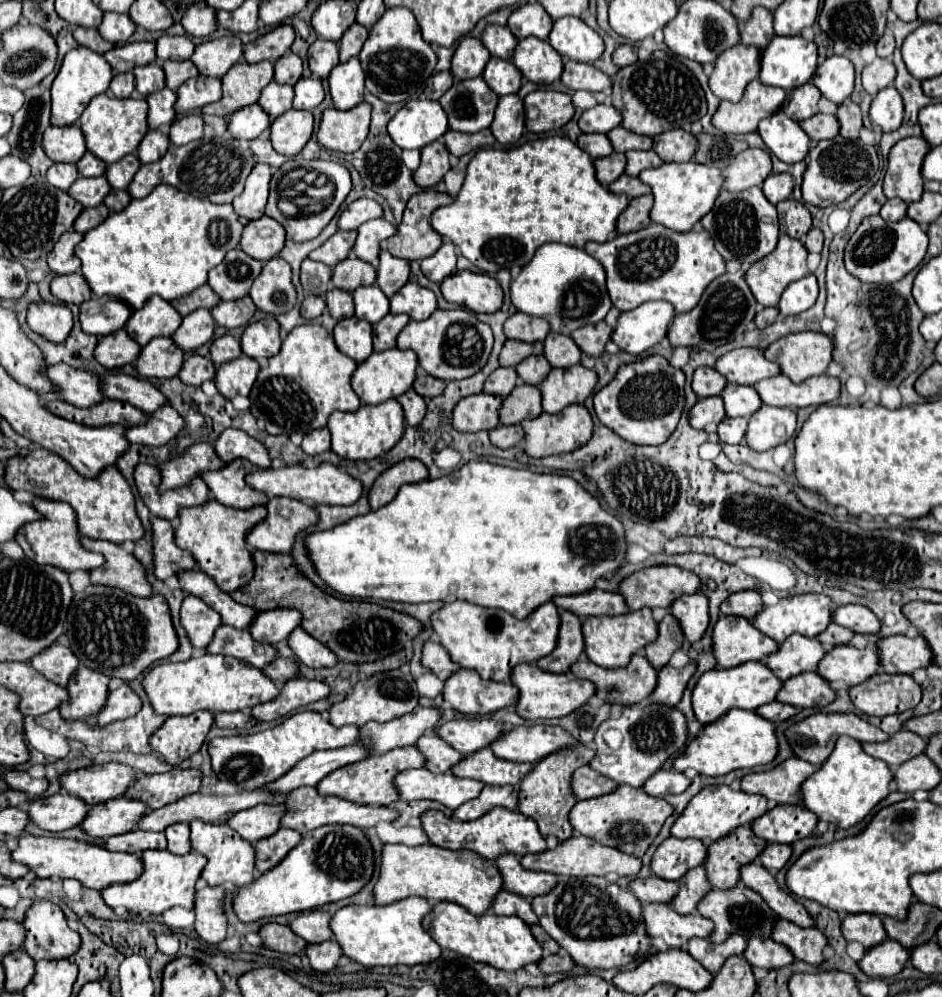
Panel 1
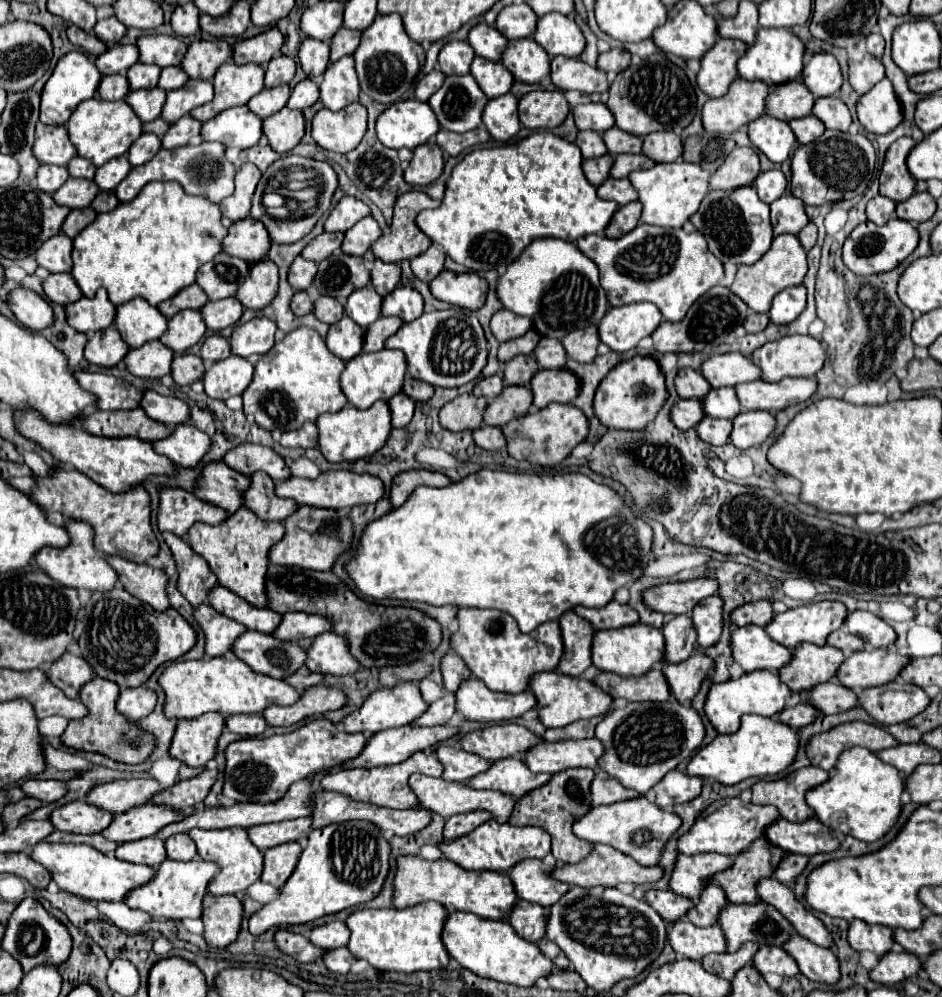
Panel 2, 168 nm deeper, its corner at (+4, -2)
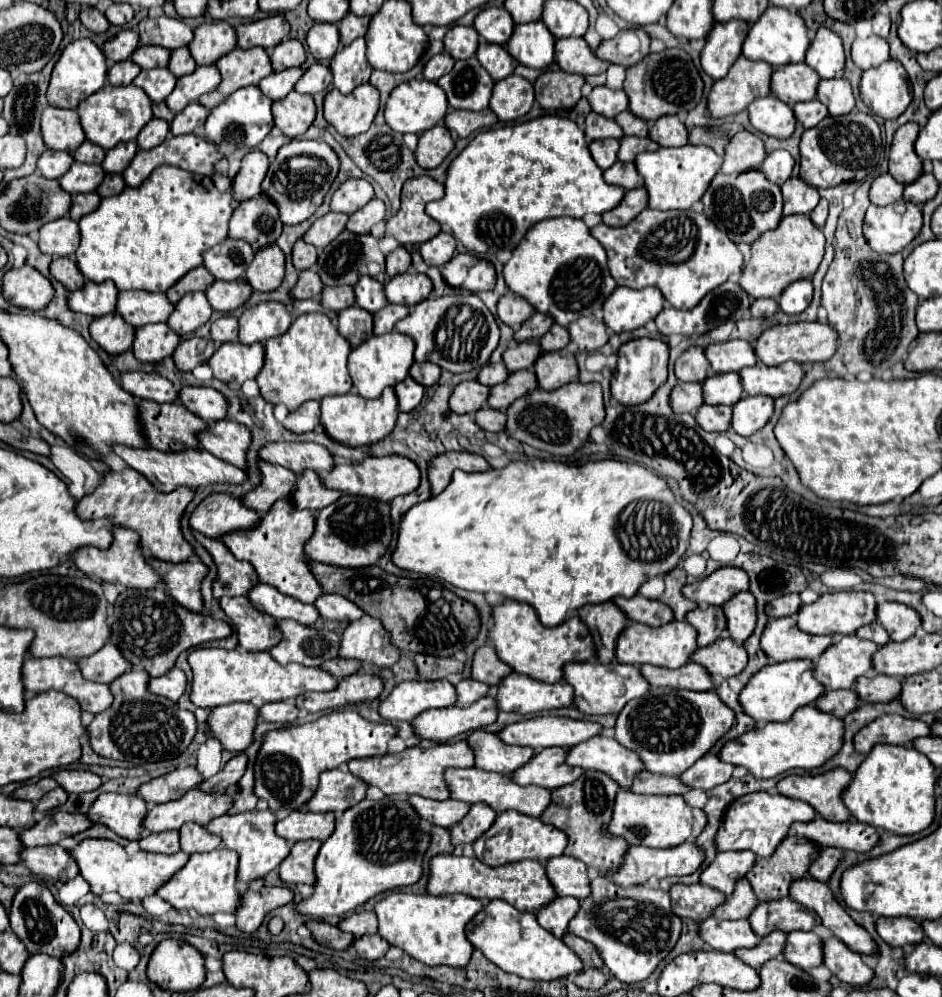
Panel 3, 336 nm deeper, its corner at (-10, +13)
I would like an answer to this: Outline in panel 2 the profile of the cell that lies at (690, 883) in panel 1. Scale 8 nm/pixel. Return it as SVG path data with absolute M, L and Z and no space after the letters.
M710 882L708 888L704 888L696 906L692 908L692 912L688 912L686 918L700 928L714 926L714 924L718 924L718 914L726 904L728 904L728 900L726 900L724 890L718 884Z

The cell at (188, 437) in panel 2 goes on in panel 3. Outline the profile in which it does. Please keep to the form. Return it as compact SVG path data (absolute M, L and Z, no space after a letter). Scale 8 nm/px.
M222 419L206 423L206 429L198 433L198 443L222 461L244 469L246 449L250 445L250 431L236 421Z

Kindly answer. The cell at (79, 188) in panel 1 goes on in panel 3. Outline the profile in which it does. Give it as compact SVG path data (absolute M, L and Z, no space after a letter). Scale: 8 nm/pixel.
M74 163L70 171L60 179L60 185L66 193L78 195L78 193L90 193L96 191L98 185L104 179L104 169L100 165L86 165L86 163Z

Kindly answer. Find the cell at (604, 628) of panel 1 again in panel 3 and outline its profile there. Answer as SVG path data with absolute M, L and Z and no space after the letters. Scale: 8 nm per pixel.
M672 621L670 625L662 625L658 629L642 623L628 623L616 641L616 661L626 665L650 663L658 667L678 669L684 663L688 663L688 657L694 649L696 649L696 631L686 621Z

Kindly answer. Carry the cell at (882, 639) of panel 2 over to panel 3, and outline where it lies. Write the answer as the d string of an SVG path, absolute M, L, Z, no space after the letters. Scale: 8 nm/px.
M880 603L878 623L888 631L892 641L904 641L920 627L920 615L902 603Z

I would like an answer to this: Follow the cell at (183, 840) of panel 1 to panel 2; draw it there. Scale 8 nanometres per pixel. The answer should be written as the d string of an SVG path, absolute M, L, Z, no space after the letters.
M176 834L166 840L166 852L170 860L192 860L196 858L196 846L190 836Z

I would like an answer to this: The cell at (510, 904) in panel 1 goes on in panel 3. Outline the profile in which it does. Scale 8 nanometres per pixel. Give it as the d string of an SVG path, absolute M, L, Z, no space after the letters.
M556 897L554 901L546 903L538 913L538 923L546 927L552 935L562 937L568 931L570 919L578 913L580 903L574 897Z

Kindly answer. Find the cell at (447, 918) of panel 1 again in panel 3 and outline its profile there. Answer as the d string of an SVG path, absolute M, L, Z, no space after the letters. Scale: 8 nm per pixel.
M502 899L488 901L482 911L470 921L466 929L468 941L480 949L488 961L498 965L502 971L510 971L524 979L550 981L560 979L582 969L582 961L574 951L570 951L562 939L554 937L550 931L542 929L534 913L518 911Z

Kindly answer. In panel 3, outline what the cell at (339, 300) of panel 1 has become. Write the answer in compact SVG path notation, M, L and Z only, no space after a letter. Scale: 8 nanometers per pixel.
M348 285L344 287L324 287L322 291L322 305L326 309L332 309L332 311L342 311L350 305L356 303L356 297L354 297L354 289Z

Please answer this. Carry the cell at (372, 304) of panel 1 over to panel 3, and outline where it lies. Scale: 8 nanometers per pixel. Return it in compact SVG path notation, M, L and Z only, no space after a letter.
M370 275L360 277L360 281L354 285L354 291L356 291L356 303L370 313L376 313L378 309L388 305L386 295L382 293L382 283L374 281L374 277Z

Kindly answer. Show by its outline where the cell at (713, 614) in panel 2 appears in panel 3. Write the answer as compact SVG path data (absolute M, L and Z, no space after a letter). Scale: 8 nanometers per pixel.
M738 593L738 597L732 597L724 607L726 613L726 629L732 637L732 641L746 641L756 625L756 601L754 597L746 593Z

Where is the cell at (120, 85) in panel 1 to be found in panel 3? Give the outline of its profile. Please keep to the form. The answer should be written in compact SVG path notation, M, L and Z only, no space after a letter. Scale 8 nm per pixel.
M126 59L126 61L114 63L108 69L108 81L110 85L130 85L138 73L140 73L140 67L134 61Z

